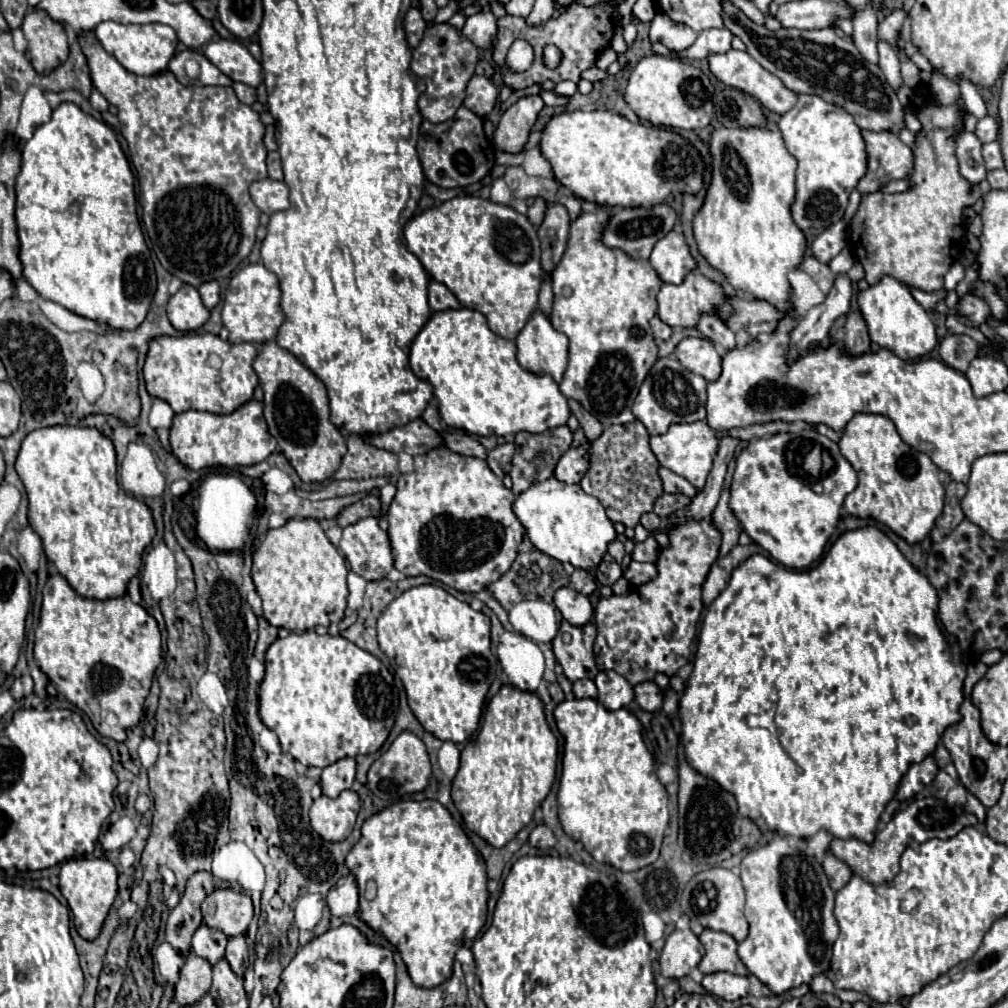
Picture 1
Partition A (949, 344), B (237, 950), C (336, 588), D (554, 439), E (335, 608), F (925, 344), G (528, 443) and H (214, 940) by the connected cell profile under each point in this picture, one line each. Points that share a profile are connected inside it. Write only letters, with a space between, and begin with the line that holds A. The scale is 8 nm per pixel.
A
B
C E
D G
F
H

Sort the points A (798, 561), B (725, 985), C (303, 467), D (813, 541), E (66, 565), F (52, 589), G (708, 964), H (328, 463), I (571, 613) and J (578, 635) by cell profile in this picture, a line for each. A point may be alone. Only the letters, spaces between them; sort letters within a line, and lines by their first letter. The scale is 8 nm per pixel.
A D
B
C H
E
F
G
I
J

